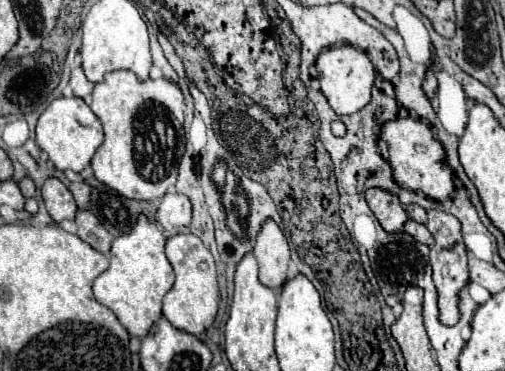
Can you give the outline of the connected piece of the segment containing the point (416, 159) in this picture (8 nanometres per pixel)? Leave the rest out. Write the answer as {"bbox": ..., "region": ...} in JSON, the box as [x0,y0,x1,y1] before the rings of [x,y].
{"bbox":[380,118,452,200],"region":[[[396,118],[382,126],[380,138],[388,144],[388,164],[392,166],[392,178],[396,178],[398,186],[404,186],[412,192],[424,192],[432,200],[444,200],[452,194],[452,170],[444,164],[444,148],[442,144],[432,136],[430,128],[424,126],[420,120]]]}

